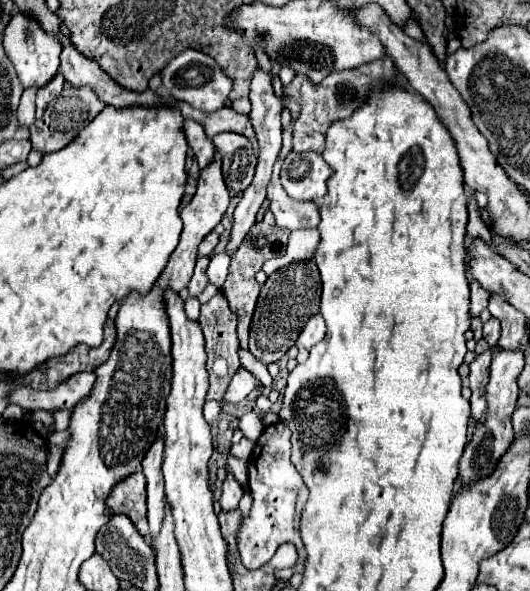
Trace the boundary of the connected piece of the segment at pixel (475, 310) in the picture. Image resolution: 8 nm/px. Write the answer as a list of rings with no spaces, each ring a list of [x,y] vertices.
[[[468,275],[468,277],[470,277],[470,289],[472,289],[472,295],[470,295],[470,329],[474,331],[474,339],[478,341],[482,337],[480,313],[488,307],[490,293],[486,289],[482,289],[480,283],[472,275]]]

